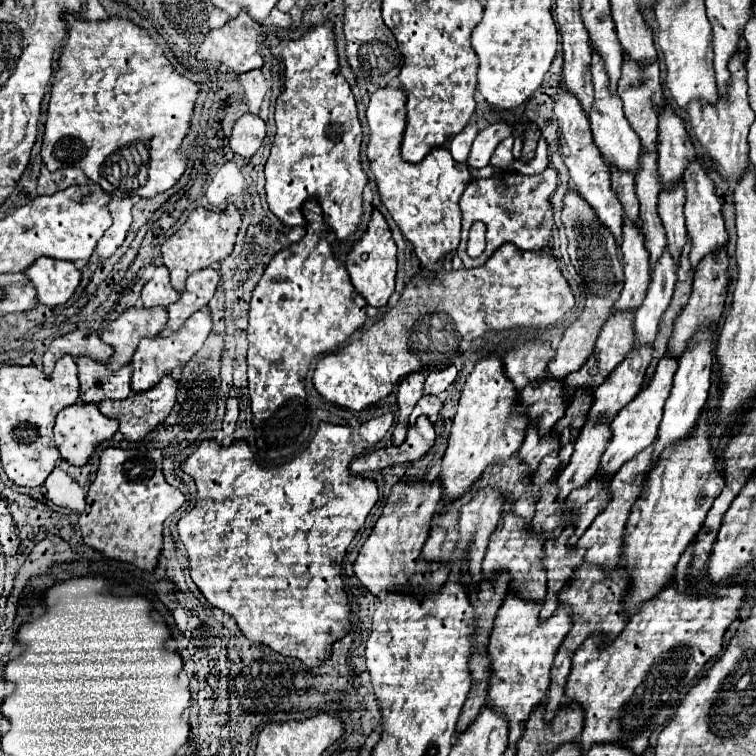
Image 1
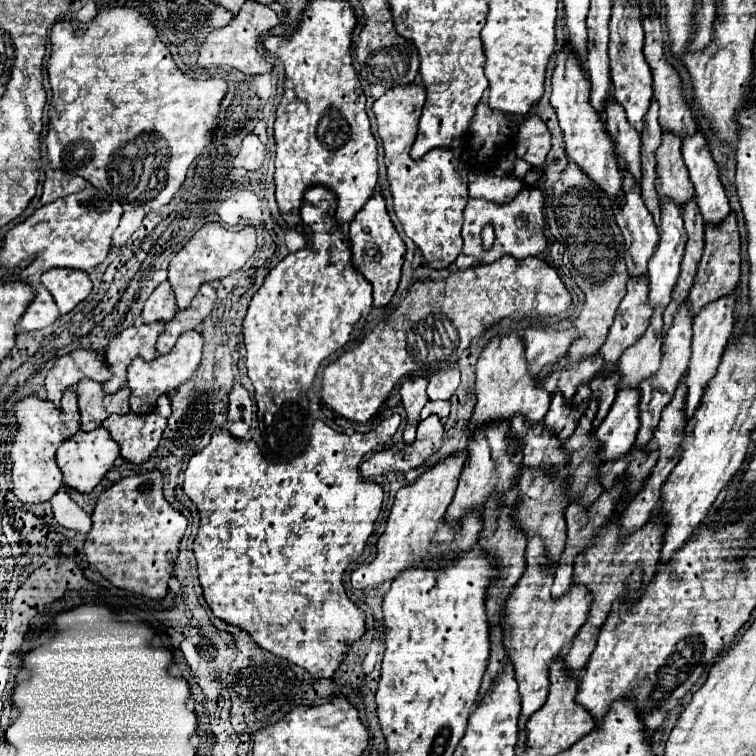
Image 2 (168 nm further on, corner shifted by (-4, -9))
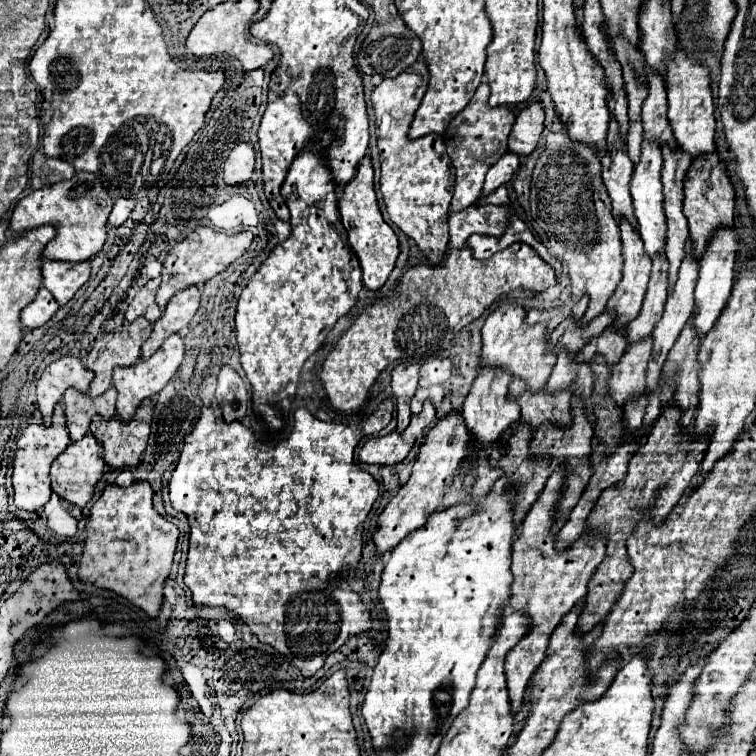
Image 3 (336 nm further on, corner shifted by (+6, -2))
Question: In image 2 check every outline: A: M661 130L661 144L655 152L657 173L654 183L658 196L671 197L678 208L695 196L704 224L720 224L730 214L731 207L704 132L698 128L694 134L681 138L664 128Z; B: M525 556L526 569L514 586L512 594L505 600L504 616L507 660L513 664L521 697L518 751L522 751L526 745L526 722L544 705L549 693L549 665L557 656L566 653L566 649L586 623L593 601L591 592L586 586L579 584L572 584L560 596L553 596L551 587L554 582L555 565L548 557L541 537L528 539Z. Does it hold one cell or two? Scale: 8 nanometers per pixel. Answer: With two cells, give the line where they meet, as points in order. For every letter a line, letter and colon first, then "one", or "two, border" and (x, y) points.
A: two, border (682, 138), (681, 154), (695, 195)
B: one

